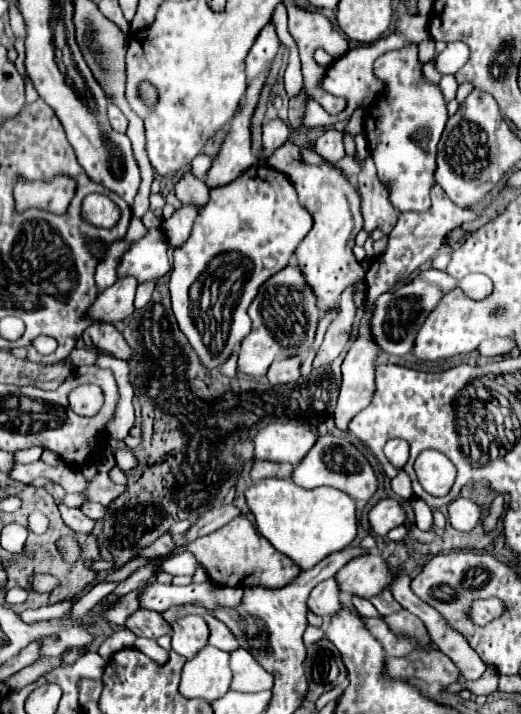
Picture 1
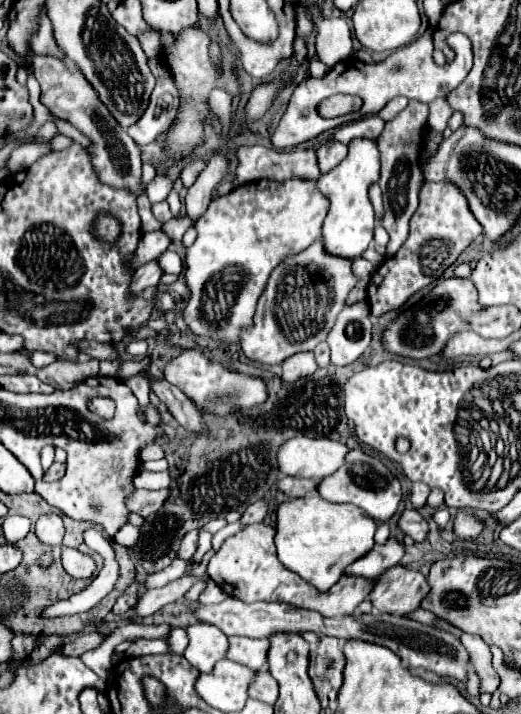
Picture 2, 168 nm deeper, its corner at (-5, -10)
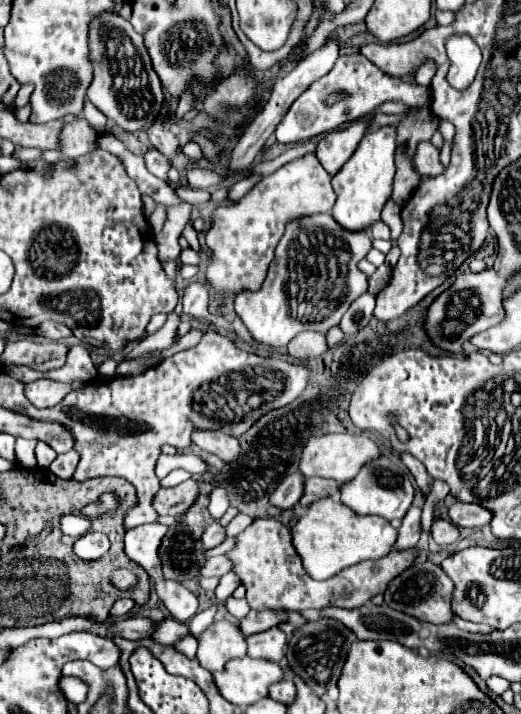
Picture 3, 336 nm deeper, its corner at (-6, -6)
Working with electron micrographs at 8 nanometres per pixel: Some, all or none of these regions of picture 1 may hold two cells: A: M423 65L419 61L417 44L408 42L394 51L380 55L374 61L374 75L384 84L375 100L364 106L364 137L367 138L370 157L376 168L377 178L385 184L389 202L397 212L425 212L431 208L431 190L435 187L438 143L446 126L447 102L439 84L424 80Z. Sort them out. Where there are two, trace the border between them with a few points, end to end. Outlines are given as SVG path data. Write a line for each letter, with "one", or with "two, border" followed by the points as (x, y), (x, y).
A: one

